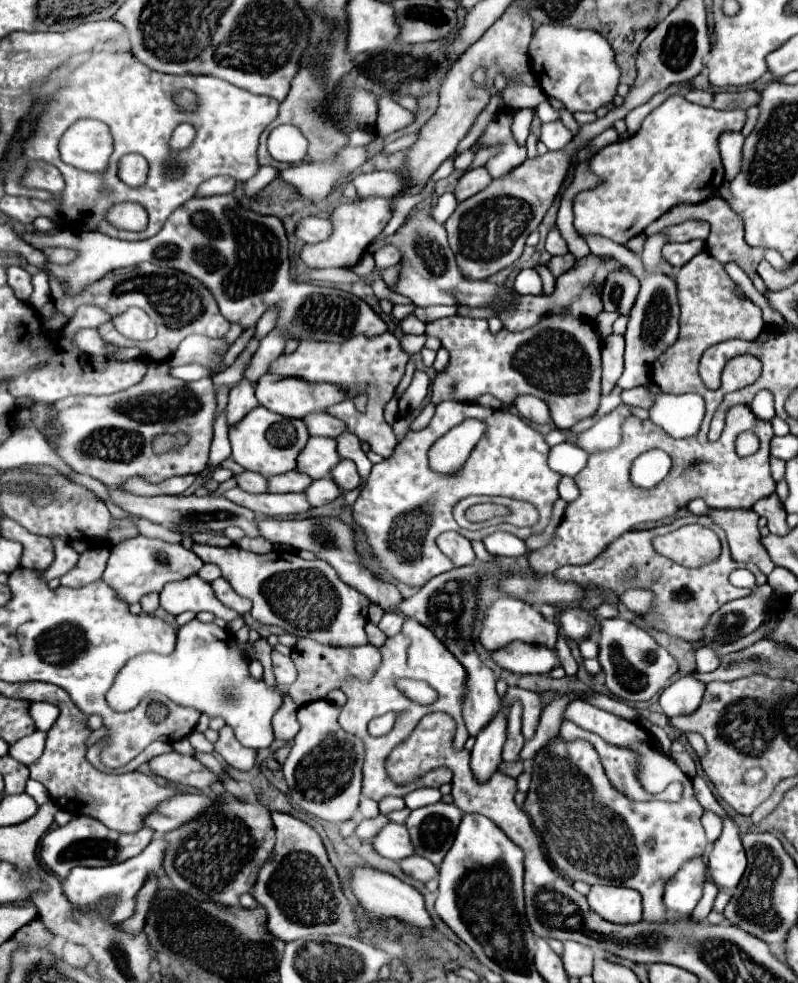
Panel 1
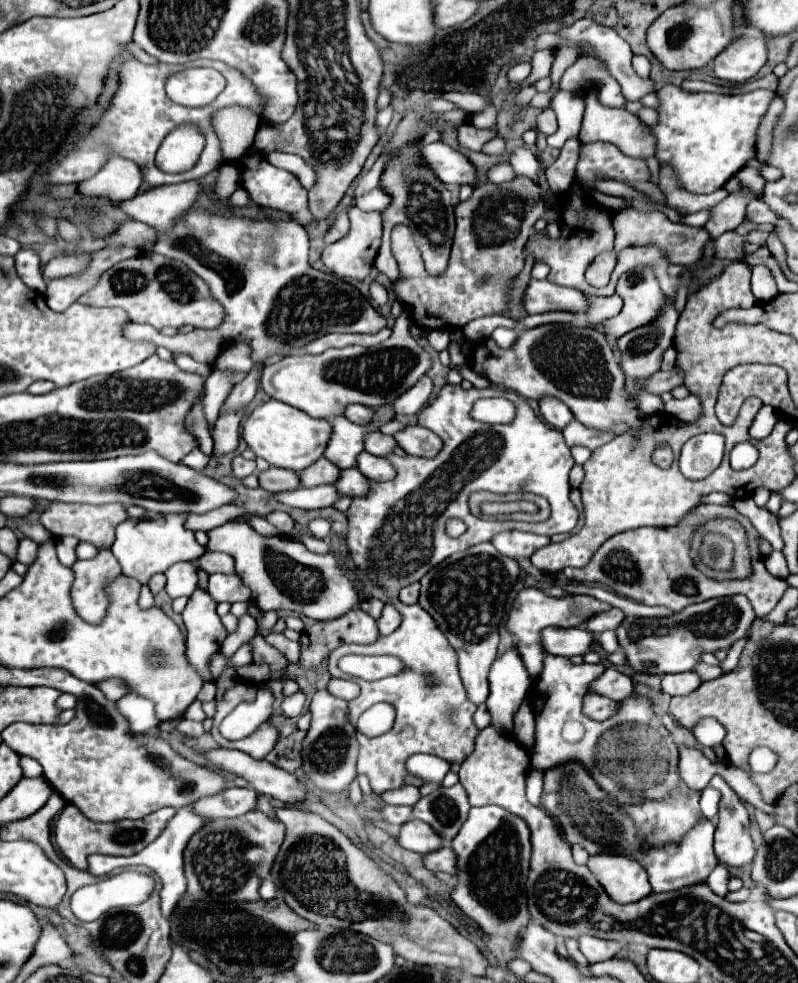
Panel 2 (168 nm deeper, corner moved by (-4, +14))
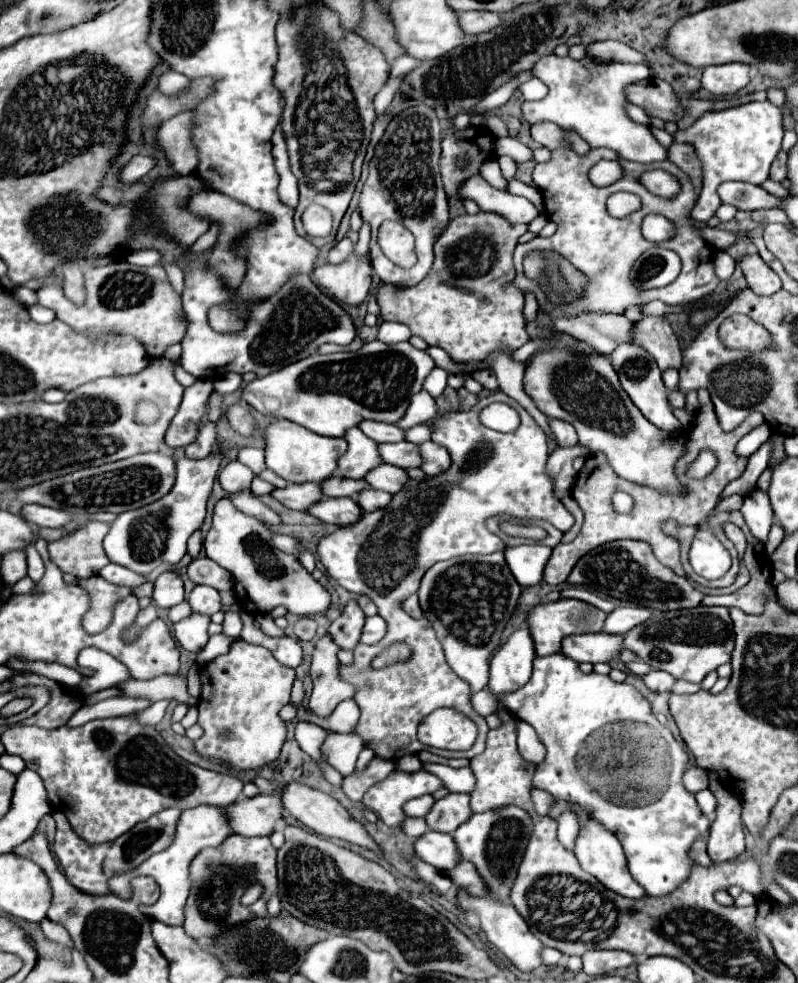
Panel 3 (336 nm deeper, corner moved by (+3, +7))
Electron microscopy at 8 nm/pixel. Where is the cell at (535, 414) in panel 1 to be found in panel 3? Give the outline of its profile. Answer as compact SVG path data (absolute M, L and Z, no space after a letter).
M551 420L549 424L551 424L551 430L557 436L557 440L559 440L561 446L575 446L575 444L579 444L577 432L573 430L571 424L567 424L563 420Z

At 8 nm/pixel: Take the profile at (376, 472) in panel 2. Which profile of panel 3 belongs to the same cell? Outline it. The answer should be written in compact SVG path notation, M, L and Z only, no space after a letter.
M381 464L377 466L375 470L371 470L367 476L365 476L367 484L371 488L377 488L377 490L383 490L383 492L391 492L391 494L397 494L403 484L407 484L409 476L405 470L397 468L397 466L391 466L391 464Z

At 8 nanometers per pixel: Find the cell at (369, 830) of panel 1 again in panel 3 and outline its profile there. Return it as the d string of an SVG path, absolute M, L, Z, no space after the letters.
M407 818L403 824L403 832L411 838L421 838L425 832L429 832L429 826L425 824L425 818Z

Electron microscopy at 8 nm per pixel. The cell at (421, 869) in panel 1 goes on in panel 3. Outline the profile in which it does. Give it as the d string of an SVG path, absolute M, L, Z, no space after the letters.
M459 862L451 872L449 878L453 880L455 886L463 888L471 896L489 896L489 888L485 888L485 882L481 876L477 876L477 868L473 868L471 862Z

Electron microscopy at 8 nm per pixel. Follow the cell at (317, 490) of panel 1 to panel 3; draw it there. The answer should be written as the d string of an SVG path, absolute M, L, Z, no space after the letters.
M367 488L365 492L359 494L357 502L361 508L365 508L365 512L373 512L373 510L381 510L381 508L389 506L391 498L393 498L393 494L389 494L389 492L379 492L379 490Z

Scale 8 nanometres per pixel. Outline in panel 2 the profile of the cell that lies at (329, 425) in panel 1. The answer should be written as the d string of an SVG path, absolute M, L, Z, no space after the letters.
M350 405L346 411L344 411L344 417L354 421L354 423L360 423L360 425L366 425L368 421L372 421L374 417L374 411L364 407L364 405Z

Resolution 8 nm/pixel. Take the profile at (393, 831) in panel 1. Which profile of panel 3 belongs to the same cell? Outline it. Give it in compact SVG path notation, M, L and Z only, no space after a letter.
M427 832L419 840L415 840L415 852L423 862L443 872L449 872L449 868L453 868L453 864L461 860L453 836L441 832Z

